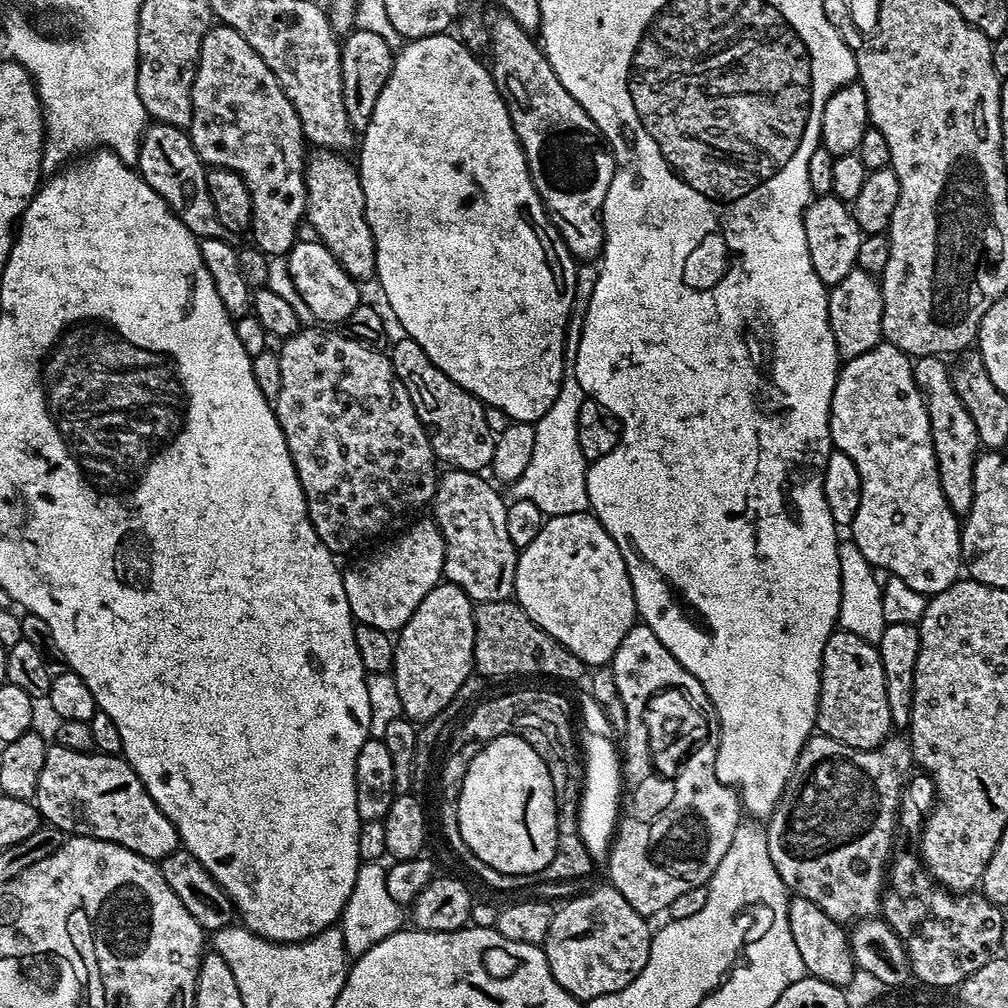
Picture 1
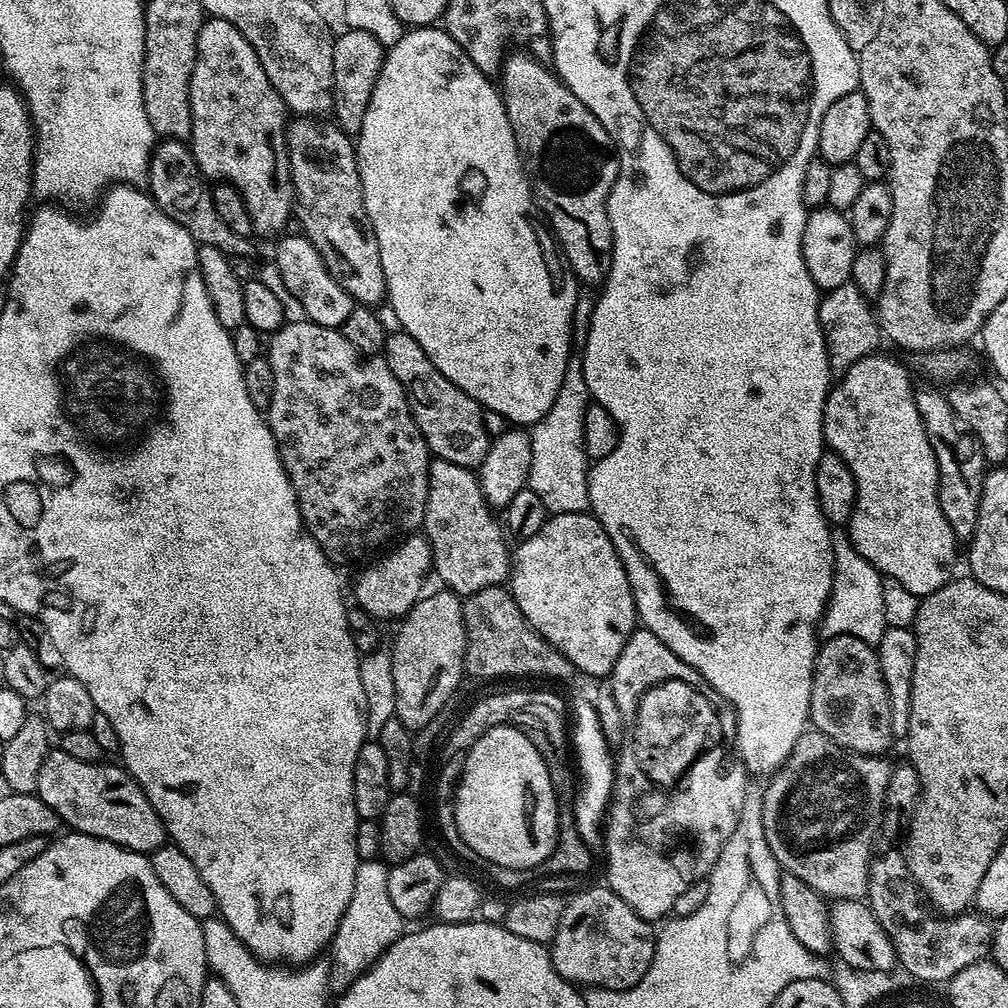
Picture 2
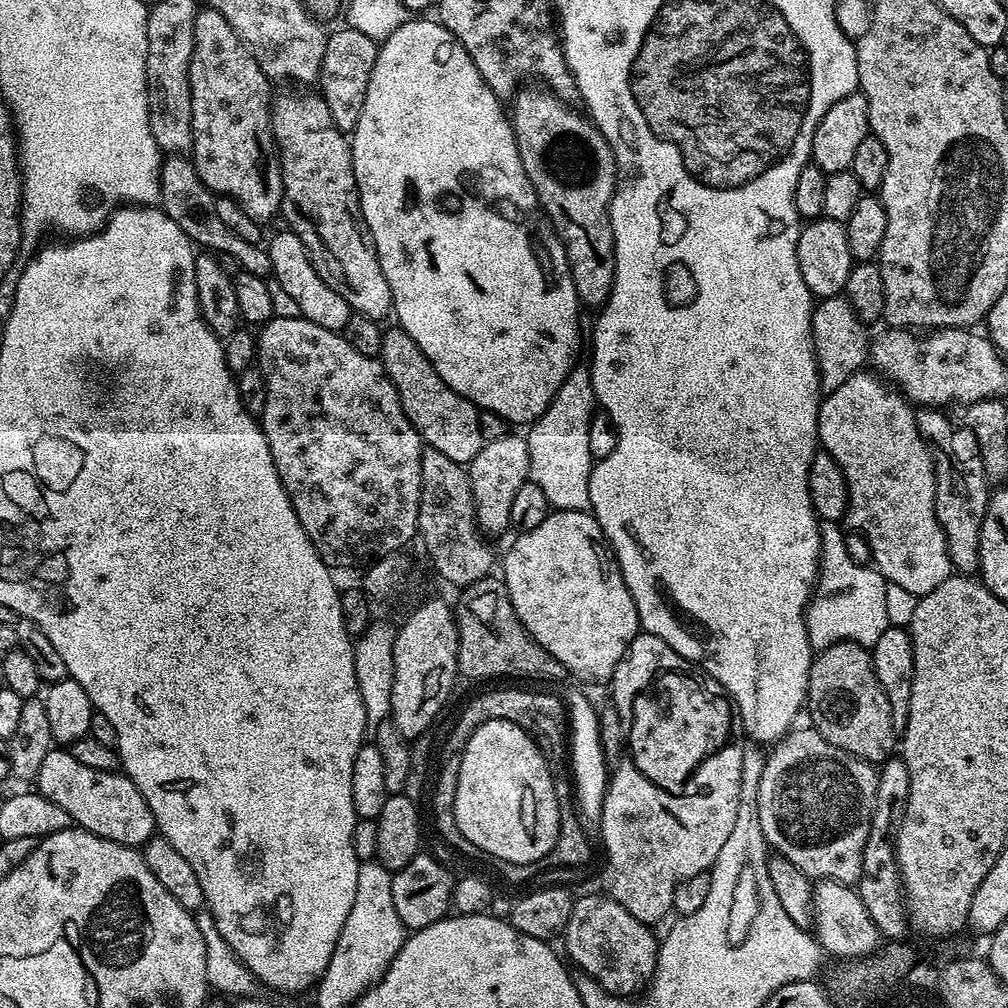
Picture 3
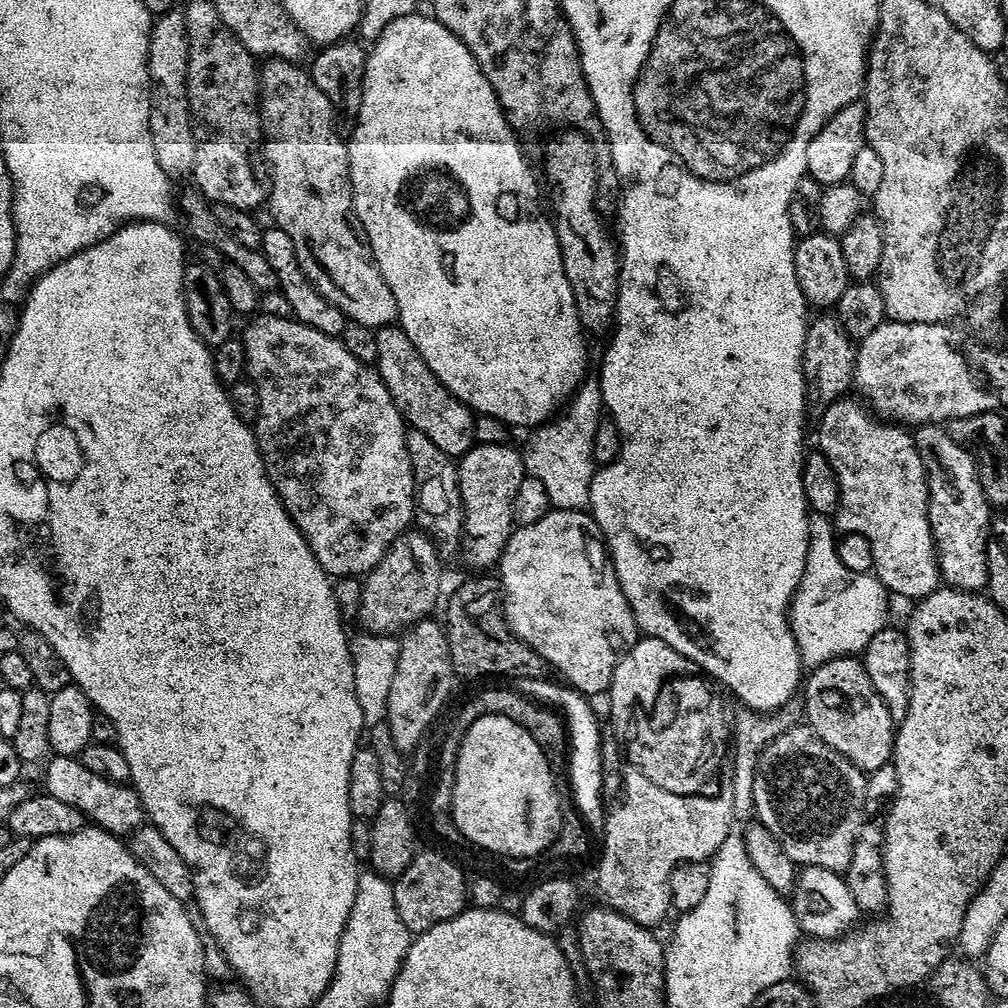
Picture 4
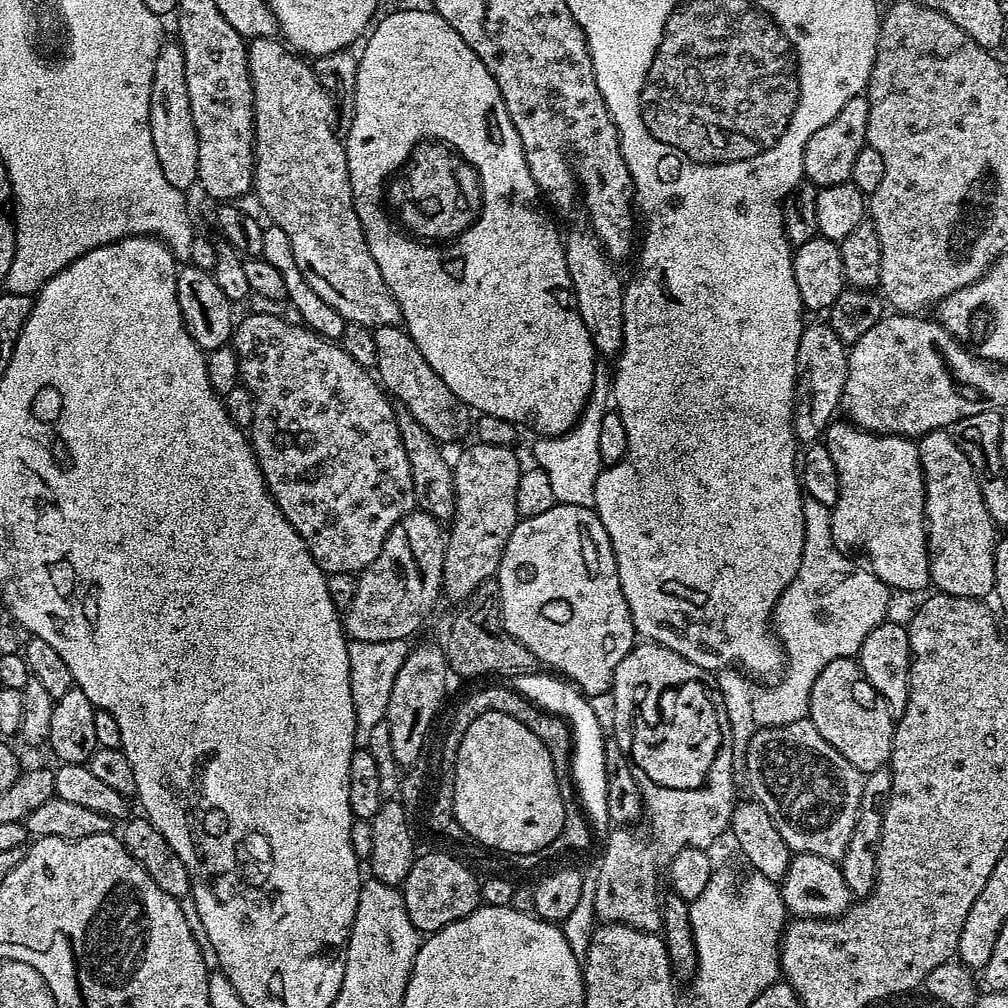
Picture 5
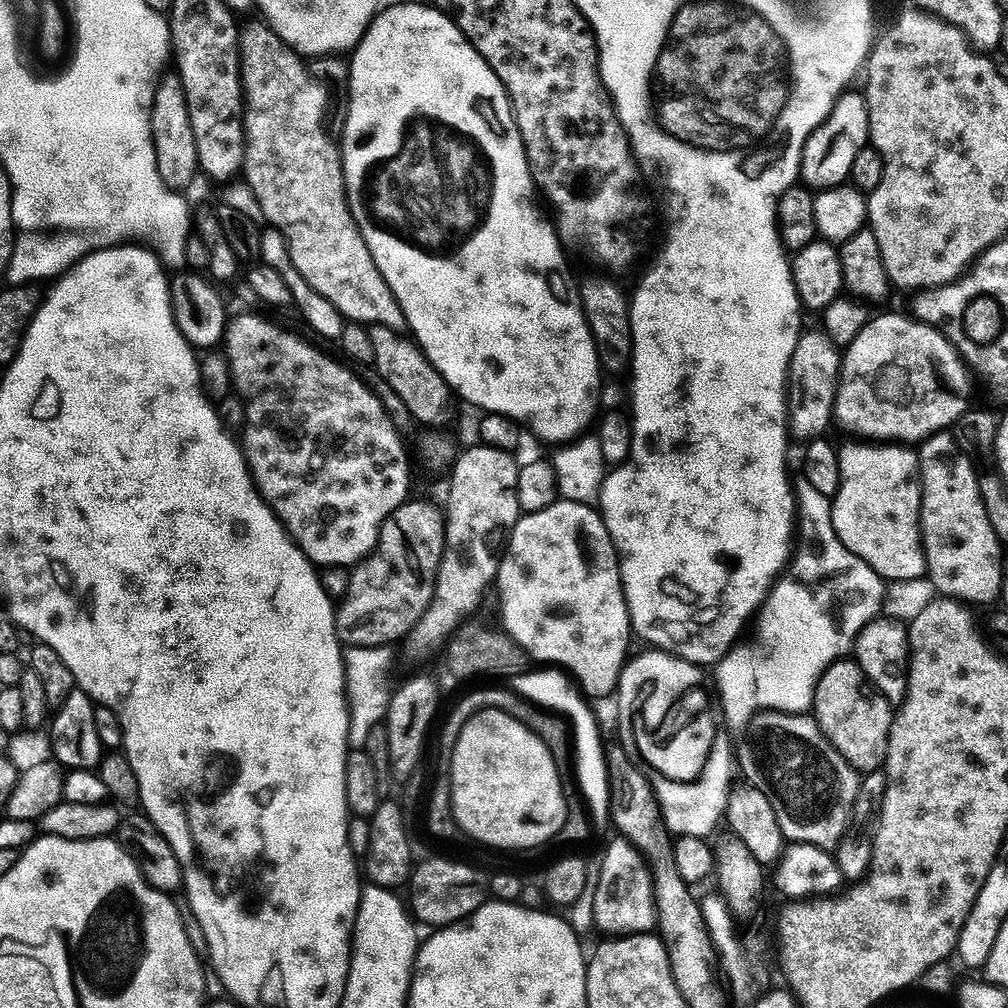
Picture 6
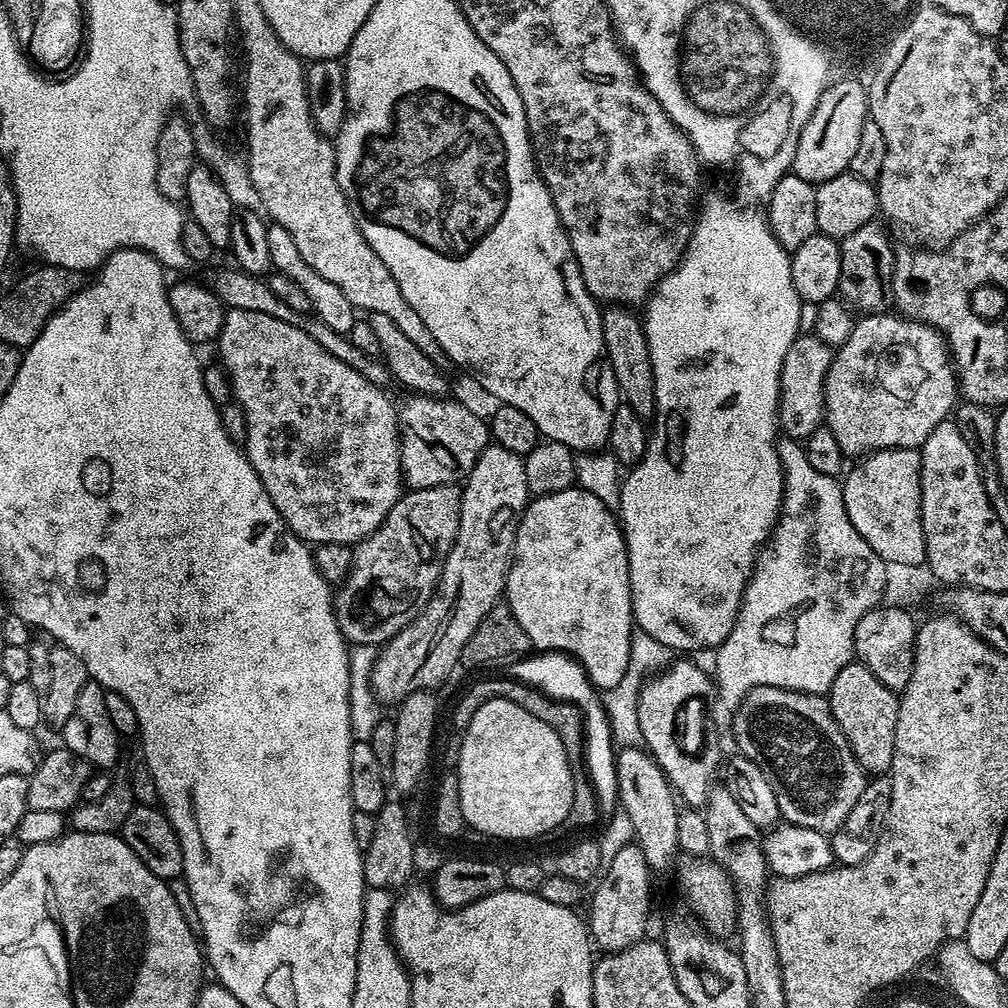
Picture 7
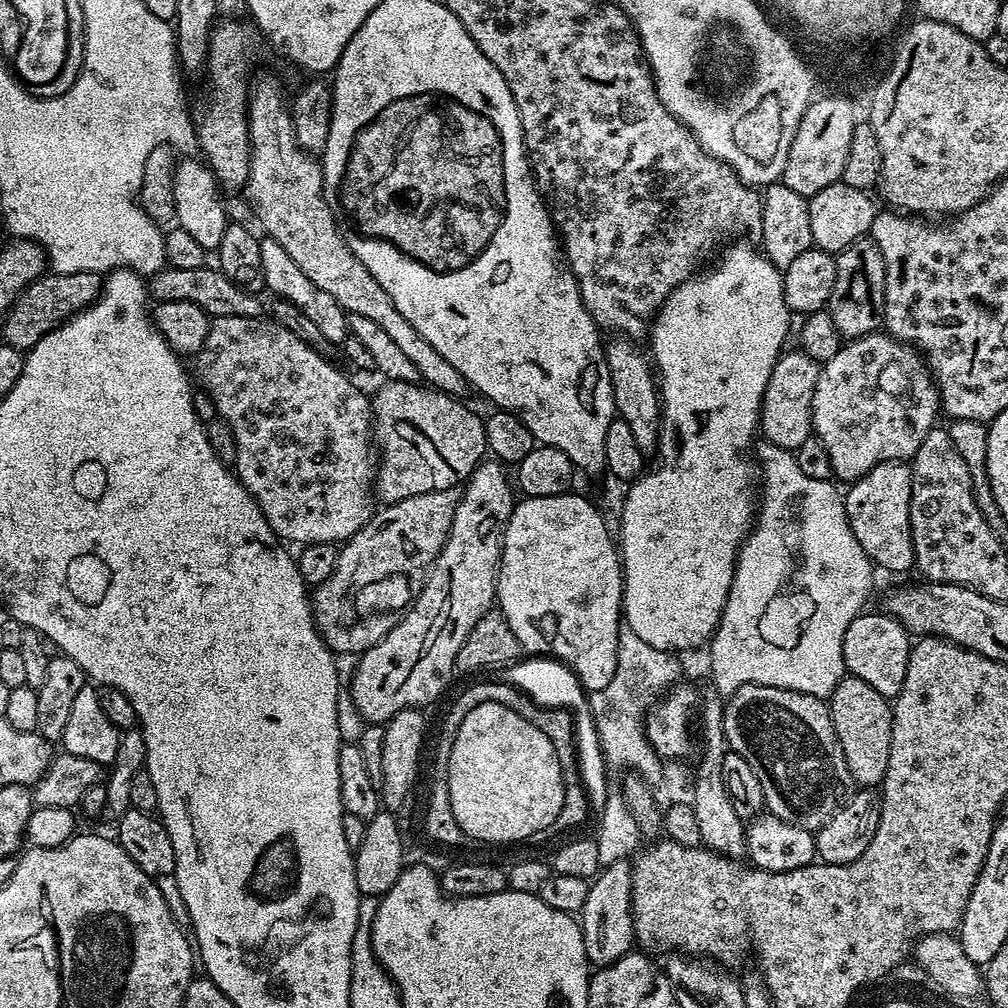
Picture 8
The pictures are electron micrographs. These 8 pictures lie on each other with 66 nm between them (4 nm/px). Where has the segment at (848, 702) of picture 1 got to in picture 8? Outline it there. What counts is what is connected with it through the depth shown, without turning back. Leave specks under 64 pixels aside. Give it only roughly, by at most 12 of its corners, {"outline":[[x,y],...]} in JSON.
{"outline":[[848,674],[830,711],[853,781],[883,785],[889,697]]}

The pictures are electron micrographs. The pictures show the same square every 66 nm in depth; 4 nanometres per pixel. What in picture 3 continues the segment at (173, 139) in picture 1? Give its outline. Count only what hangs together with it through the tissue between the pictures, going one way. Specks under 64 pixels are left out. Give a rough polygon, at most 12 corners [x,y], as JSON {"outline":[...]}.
{"outline":[[187,155],[163,157],[158,204],[193,245],[273,275],[267,247],[218,218]]}

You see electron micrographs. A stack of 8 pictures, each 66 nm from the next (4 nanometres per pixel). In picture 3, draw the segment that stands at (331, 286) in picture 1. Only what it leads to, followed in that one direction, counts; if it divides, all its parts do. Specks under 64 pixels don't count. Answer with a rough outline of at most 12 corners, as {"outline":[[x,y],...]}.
{"outline":[[282,228],[266,247],[301,316],[331,332],[352,315],[322,282],[302,240]]}

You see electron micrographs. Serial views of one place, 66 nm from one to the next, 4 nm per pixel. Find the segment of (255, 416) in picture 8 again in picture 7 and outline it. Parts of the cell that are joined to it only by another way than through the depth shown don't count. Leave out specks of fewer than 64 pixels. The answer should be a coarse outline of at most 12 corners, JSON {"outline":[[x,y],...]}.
{"outline":[[278,318],[218,337],[243,459],[309,546],[402,495],[373,385]]}

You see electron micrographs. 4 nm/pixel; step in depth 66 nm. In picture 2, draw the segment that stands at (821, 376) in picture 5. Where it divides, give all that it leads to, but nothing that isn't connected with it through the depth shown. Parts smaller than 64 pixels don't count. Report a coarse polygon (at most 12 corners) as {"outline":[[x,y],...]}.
{"outline":[[851,282],[821,295],[828,365],[842,374],[882,341],[869,297]]}

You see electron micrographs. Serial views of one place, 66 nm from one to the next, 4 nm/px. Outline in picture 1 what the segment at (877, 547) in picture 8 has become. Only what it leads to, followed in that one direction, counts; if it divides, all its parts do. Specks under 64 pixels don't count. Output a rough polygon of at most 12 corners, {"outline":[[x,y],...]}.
{"outline":[[881,342],[841,367],[833,449],[854,462],[851,543],[870,524],[962,572],[913,361]]}

